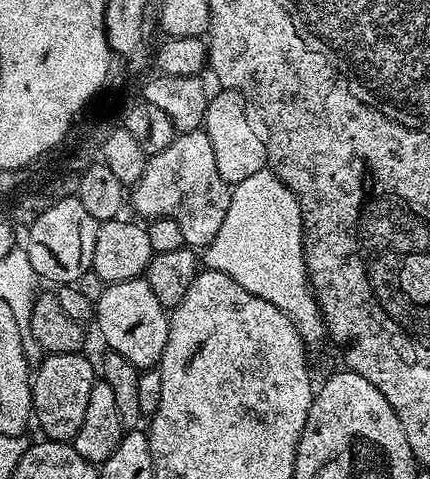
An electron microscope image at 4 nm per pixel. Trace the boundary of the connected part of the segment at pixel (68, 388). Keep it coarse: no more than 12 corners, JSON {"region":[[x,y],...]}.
{"region":[[82,352],[46,354],[30,384],[51,442],[73,443],[96,381]]}

